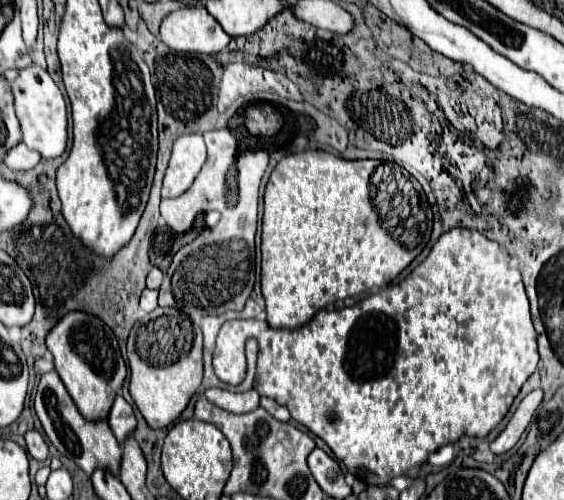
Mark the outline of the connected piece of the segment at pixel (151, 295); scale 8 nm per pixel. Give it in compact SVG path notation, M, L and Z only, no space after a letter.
M145 288L141 294L141 310L143 312L151 312L157 308L157 290L149 290Z

